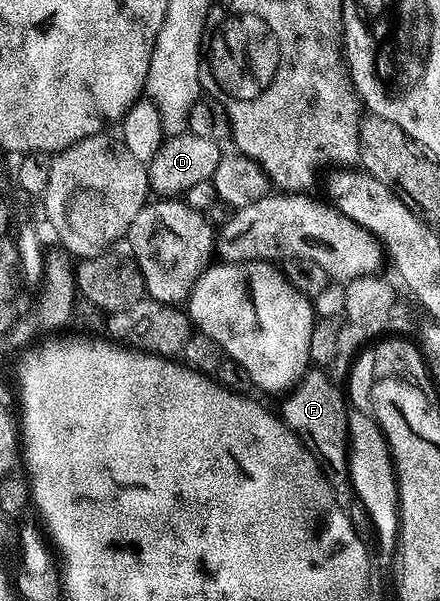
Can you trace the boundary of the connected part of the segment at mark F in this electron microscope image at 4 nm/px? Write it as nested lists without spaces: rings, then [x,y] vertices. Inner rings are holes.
[[[314,367],[303,374],[298,384],[281,398],[283,401],[280,421],[302,442],[310,456],[318,460],[318,466],[321,467],[326,480],[336,491],[341,488],[340,481],[346,486],[352,481],[348,456],[351,414],[346,413],[346,401],[342,398],[337,383],[333,381],[335,378],[327,373],[321,373]]]

